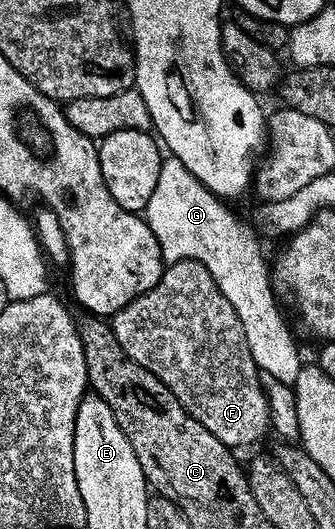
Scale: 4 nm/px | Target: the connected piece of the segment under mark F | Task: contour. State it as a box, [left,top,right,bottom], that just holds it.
[109,260,271,450]

